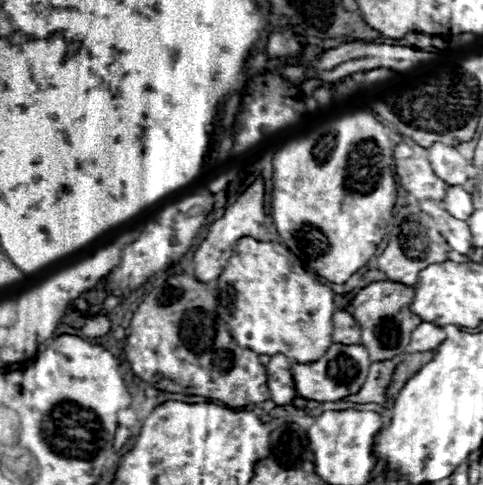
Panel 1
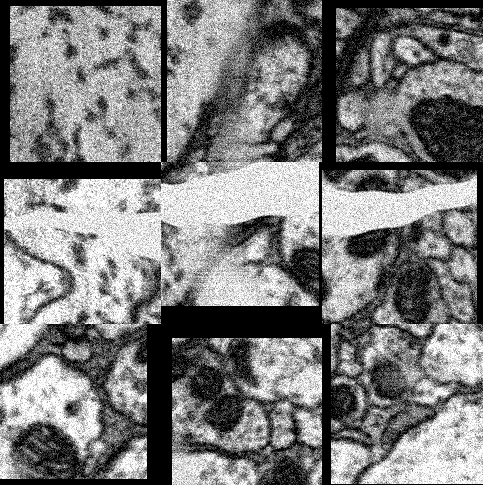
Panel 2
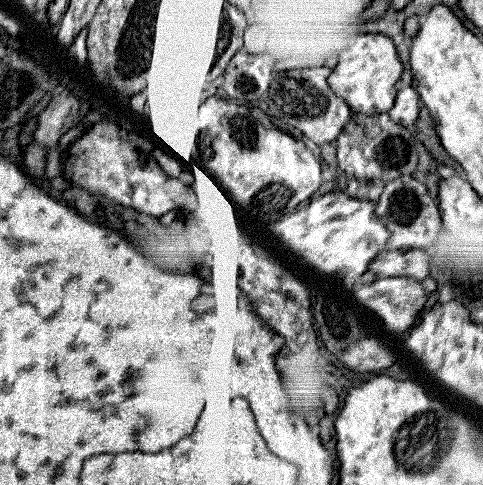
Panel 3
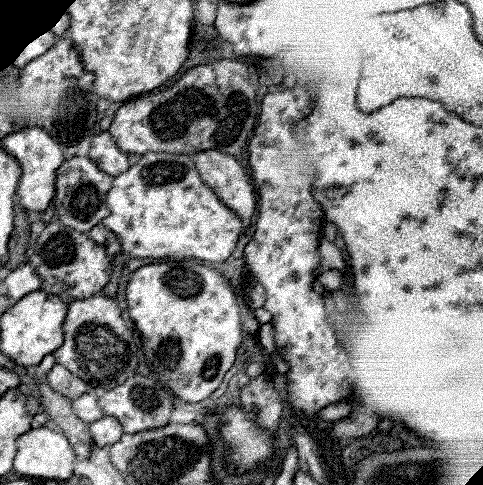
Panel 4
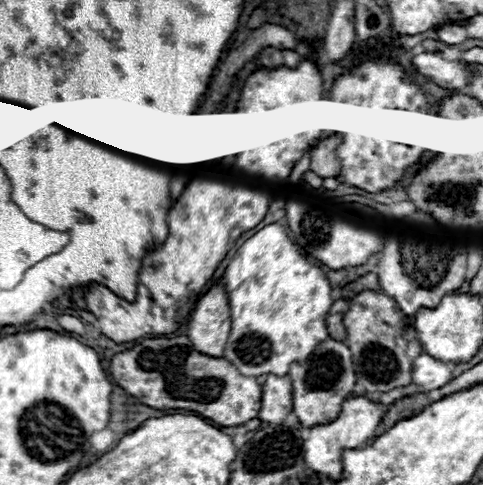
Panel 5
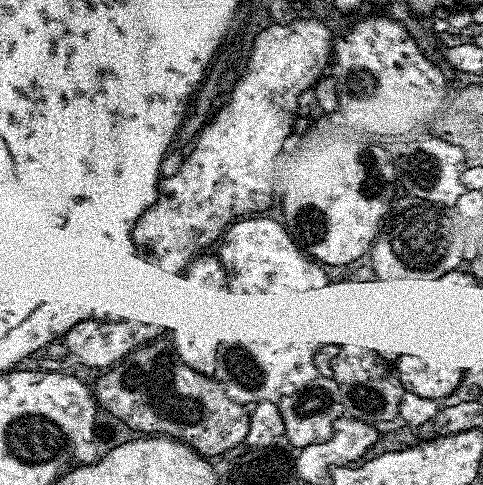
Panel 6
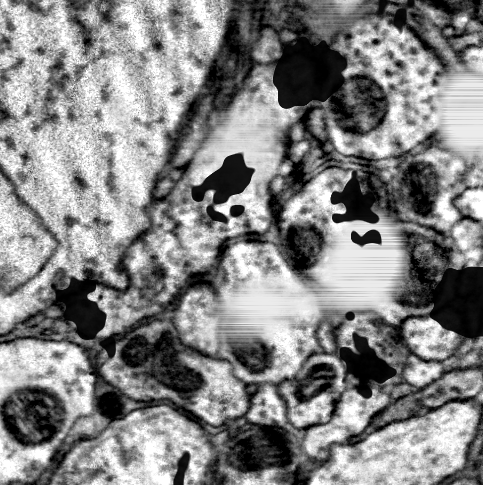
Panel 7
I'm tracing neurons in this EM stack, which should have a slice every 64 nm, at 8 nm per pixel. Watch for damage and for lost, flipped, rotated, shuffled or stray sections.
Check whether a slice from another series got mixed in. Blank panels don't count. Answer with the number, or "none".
none

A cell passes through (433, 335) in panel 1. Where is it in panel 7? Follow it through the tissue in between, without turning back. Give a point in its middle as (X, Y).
(418, 373)

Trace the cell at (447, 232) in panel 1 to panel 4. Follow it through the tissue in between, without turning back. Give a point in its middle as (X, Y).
(63, 382)

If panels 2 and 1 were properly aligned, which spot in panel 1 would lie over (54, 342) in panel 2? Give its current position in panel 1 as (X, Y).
(67, 323)

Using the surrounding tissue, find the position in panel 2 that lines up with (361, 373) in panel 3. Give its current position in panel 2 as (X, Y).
(99, 382)

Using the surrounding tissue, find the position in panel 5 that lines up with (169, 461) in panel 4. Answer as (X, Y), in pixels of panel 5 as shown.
(443, 190)

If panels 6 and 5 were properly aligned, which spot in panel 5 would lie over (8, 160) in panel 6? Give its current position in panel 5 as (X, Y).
(9, 184)

